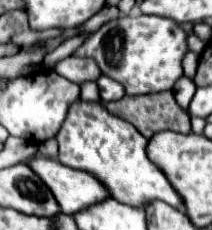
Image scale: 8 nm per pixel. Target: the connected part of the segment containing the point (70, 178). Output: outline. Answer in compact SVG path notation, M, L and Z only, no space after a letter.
M40 156L30 158L28 166L50 188L64 214L74 214L110 196L108 190L94 176L82 170L68 168L58 160Z

